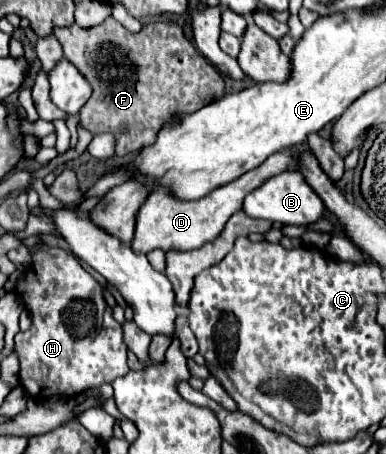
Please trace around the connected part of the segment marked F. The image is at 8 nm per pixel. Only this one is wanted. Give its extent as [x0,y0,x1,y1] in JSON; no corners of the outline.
[56,16,224,156]

